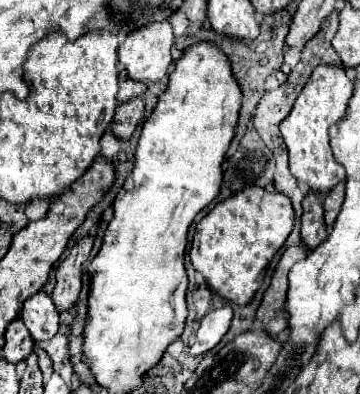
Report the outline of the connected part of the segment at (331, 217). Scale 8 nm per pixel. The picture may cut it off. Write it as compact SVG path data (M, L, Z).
M340 183L332 193L328 193L328 197L324 199L324 221L326 221L326 227L328 231L332 229L332 223L336 221L338 213L340 213L340 207L344 203L344 185Z

